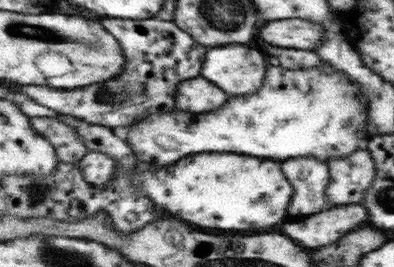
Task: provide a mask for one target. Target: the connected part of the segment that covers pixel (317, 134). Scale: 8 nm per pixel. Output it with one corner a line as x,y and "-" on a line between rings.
329,62
315,67
315,69
301,69
291,71
283,67
269,67
267,79
263,89
257,95
239,95
231,97
219,111
213,113
185,113
185,111
171,111
161,115
151,115
135,125
129,127
126,142
134,149
141,161
159,161
161,167
177,163
183,157
195,153
209,153
209,151
231,151
241,155
255,155
255,157
269,157
269,159
283,160
291,158
313,156
322,162
329,158
346,158
357,149
363,149
373,139
368,131
368,103
360,87
353,83
349,76
339,71

